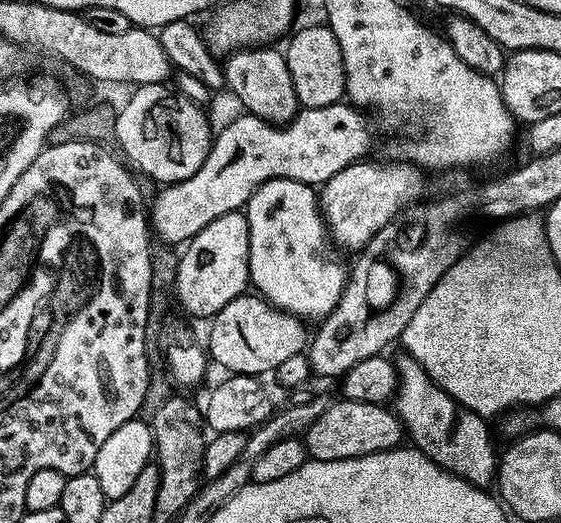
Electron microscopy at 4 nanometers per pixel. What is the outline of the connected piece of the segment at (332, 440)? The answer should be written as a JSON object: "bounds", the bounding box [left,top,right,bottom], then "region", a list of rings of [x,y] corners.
{"bounds":[304,399,404,461],"region":[[[345,399],[330,403],[304,434],[306,456],[315,461],[356,459],[380,451],[397,449],[403,441],[404,430],[401,421],[398,420],[398,414],[386,405],[373,405]]]}

